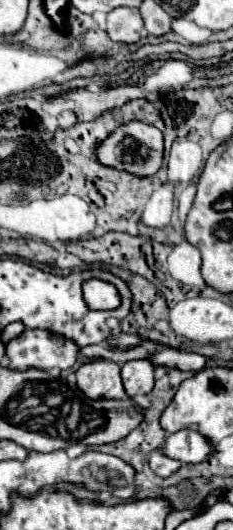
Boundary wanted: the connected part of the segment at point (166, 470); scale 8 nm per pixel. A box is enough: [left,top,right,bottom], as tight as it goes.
[149,451,181,477]

